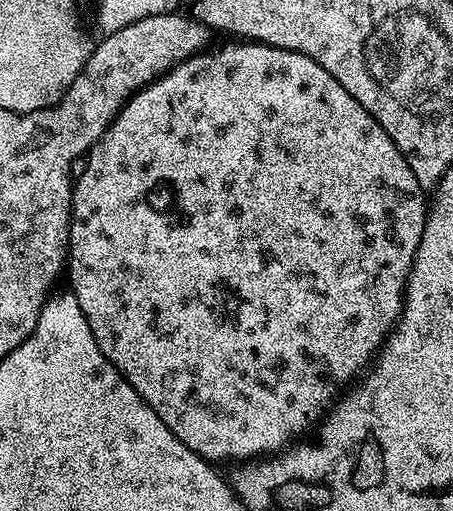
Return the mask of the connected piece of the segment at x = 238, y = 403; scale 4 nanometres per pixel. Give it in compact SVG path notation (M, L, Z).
M246 39L228 40L228 45L208 47L202 53L194 53L192 57L185 59L181 64L175 65L163 77L158 77L150 85L133 94L126 105L119 110L118 115L111 120L111 125L99 137L99 142L91 146L78 170L77 176L73 181L71 191L71 240L69 242L69 277L71 273L70 292L75 294L77 303L81 303L81 311L85 311L85 319L89 319L89 327L93 331L93 339L97 339L97 347L117 367L117 371L141 395L141 399L199 457L204 457L206 461L220 463L219 461L235 461L234 463L247 463L252 459L263 459L268 455L278 454L288 448L311 424L314 426L332 408L336 400L335 392L339 388L350 386L374 362L378 352L383 348L383 342L387 340L388 333L394 329L399 322L399 316L403 313L403 295L407 291L407 281L411 278L411 268L417 255L417 247L421 243L421 235L425 231L427 214L429 212L429 201L425 198L425 190L417 183L417 175L409 167L405 155L389 139L385 127L321 67L309 55L301 55L297 51L288 49L278 49L272 45L265 45L257 41Z

